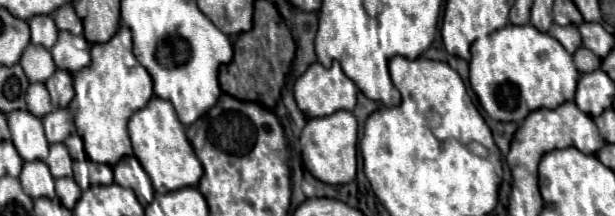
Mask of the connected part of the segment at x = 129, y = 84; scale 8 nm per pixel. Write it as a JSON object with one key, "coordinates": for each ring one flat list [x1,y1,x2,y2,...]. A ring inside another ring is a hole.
{"coordinates":[[122,25,108,43,92,45,92,63,74,75,74,91,68,109,74,115,78,135,84,139,88,159,94,163,116,165,122,157,132,153,128,137,130,115,142,109,154,95,148,71,132,53,132,35,128,27]]}

